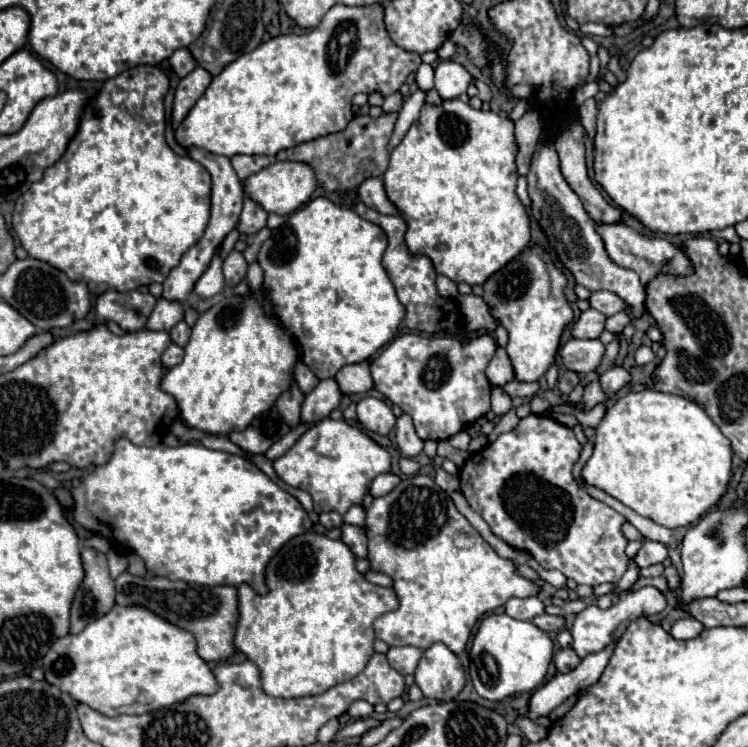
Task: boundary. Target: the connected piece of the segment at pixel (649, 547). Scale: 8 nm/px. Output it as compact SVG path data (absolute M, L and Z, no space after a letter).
M644 540L642 548L638 550L634 562L640 566L640 568L646 568L646 566L652 566L652 564L658 564L658 562L664 562L668 558L668 548L660 542L652 542L652 540Z

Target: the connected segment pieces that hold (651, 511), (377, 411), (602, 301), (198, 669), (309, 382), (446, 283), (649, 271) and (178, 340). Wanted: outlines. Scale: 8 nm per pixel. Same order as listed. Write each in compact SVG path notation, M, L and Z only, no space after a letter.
M654 388L628 392L604 416L596 428L594 454L586 462L582 476L588 484L608 492L628 508L636 510L666 528L690 526L718 504L732 474L732 446L708 414L682 396L662 394Z
M366 396L358 400L356 414L358 414L358 422L364 428L378 432L382 436L386 436L394 428L394 422L396 422L392 408L384 400L374 398L374 396Z
M602 290L602 292L592 292L592 296L590 296L590 306L596 308L598 312L602 312L604 316L612 316L612 314L616 314L616 312L628 308L628 304L626 304L620 296L616 296L614 292L606 292L606 290Z
M114 604L108 614L90 622L80 634L68 634L58 638L50 646L42 662L48 684L58 686L74 700L94 708L96 712L102 712L104 716L146 714L158 708L168 708L176 702L184 702L194 694L214 694L218 690L212 668L196 652L194 634L166 622L164 618L140 604Z
M298 362L298 366L294 368L294 376L296 376L298 388L300 388L304 394L312 392L312 390L316 388L316 384L320 382L320 380L310 372L310 368L308 368L304 362Z
M438 276L438 278L436 278L436 286L438 286L440 296L444 296L444 298L456 298L456 296L458 296L456 282L452 282L452 280L446 278L446 276Z
M602 224L596 226L600 236L604 238L604 246L608 256L622 268L630 268L640 276L642 284L648 284L658 272L674 272L678 276L686 276L692 272L690 260L686 260L680 246L664 240L664 238L648 238L624 224Z
M182 320L182 322L178 322L172 330L170 330L170 336L172 336L172 342L174 344L178 344L178 346L186 346L188 344L188 340L190 340L190 328L188 328L188 324Z

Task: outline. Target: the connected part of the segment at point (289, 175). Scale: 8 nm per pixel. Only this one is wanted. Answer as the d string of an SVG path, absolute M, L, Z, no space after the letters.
M276 160L270 166L266 166L262 172L250 176L244 182L244 192L248 196L254 196L254 200L258 200L258 204L262 204L266 208L266 212L276 212L280 216L288 216L312 198L316 186L318 186L316 174L310 164L306 164L306 162L278 162Z

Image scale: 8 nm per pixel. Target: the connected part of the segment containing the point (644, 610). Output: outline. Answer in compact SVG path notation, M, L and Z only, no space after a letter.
M646 586L646 588L640 588L640 590L636 590L636 592L624 592L624 594L620 594L620 602L614 604L612 608L608 608L608 610L602 610L602 608L598 608L596 604L590 604L586 610L582 610L582 612L574 618L574 626L572 626L572 630L570 630L570 632L572 632L572 638L574 638L572 648L574 648L574 652L576 652L580 658L584 658L584 656L588 656L588 654L594 654L594 652L600 652L600 650L604 650L608 644L614 642L618 630L626 628L630 622L634 622L634 620L640 618L640 616L654 616L654 614L662 612L664 608L666 608L666 598L664 598L664 594L662 594L658 588L654 588L654 586Z

